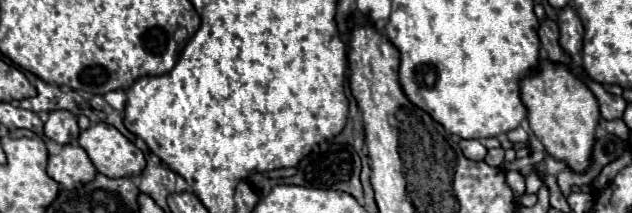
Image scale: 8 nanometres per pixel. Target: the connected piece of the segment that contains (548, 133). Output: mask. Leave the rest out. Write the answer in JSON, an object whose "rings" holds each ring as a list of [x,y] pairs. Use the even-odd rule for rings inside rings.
{"rings":[[[542,61],[538,71],[522,81],[522,103],[528,109],[528,121],[546,153],[564,161],[574,173],[586,173],[592,163],[594,133],[600,121],[598,101],[592,91],[564,65]]]}

